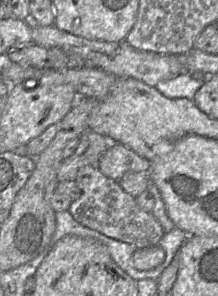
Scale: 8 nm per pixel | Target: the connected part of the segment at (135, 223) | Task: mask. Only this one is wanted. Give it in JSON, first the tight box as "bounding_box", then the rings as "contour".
{"bounding_box":[68,165,165,249],"contour":[[[97,165],[82,167],[75,181],[81,194],[71,202],[68,210],[77,222],[105,236],[134,245],[137,249],[159,244],[165,232],[152,212],[142,210],[136,199],[125,192],[117,181],[104,175]]]}

